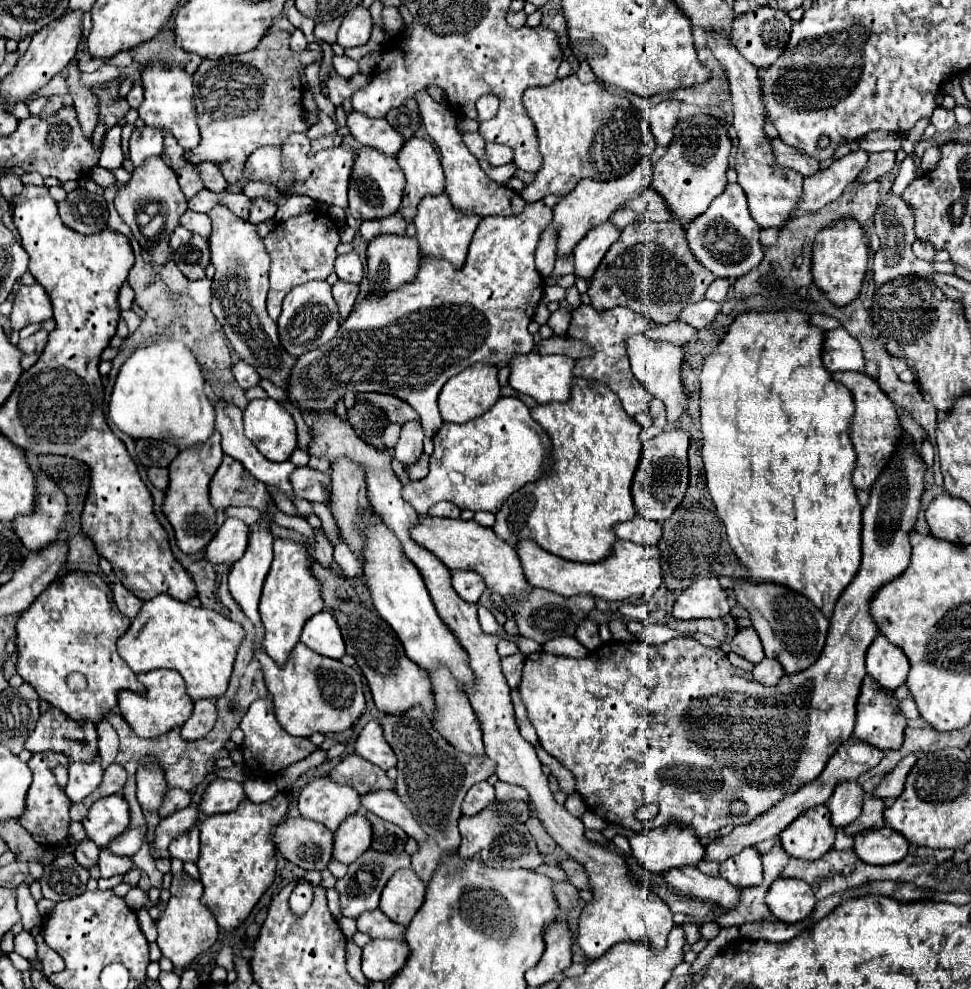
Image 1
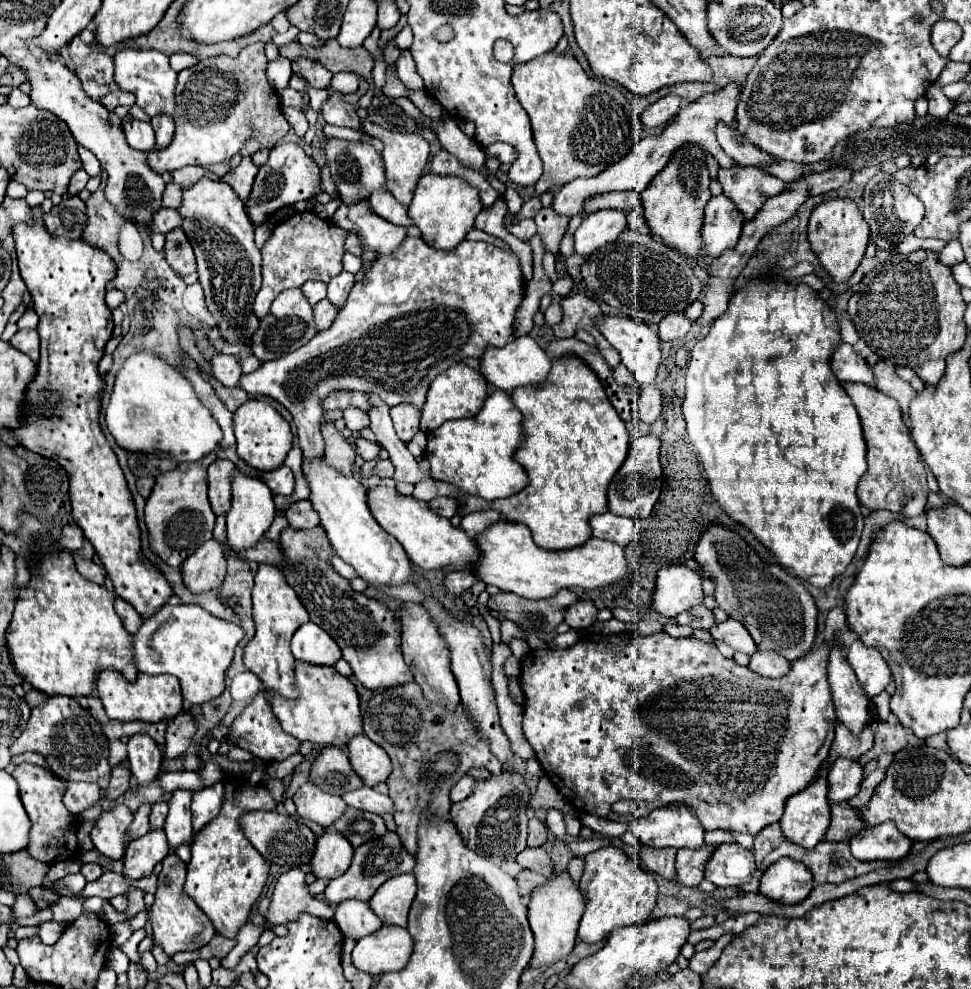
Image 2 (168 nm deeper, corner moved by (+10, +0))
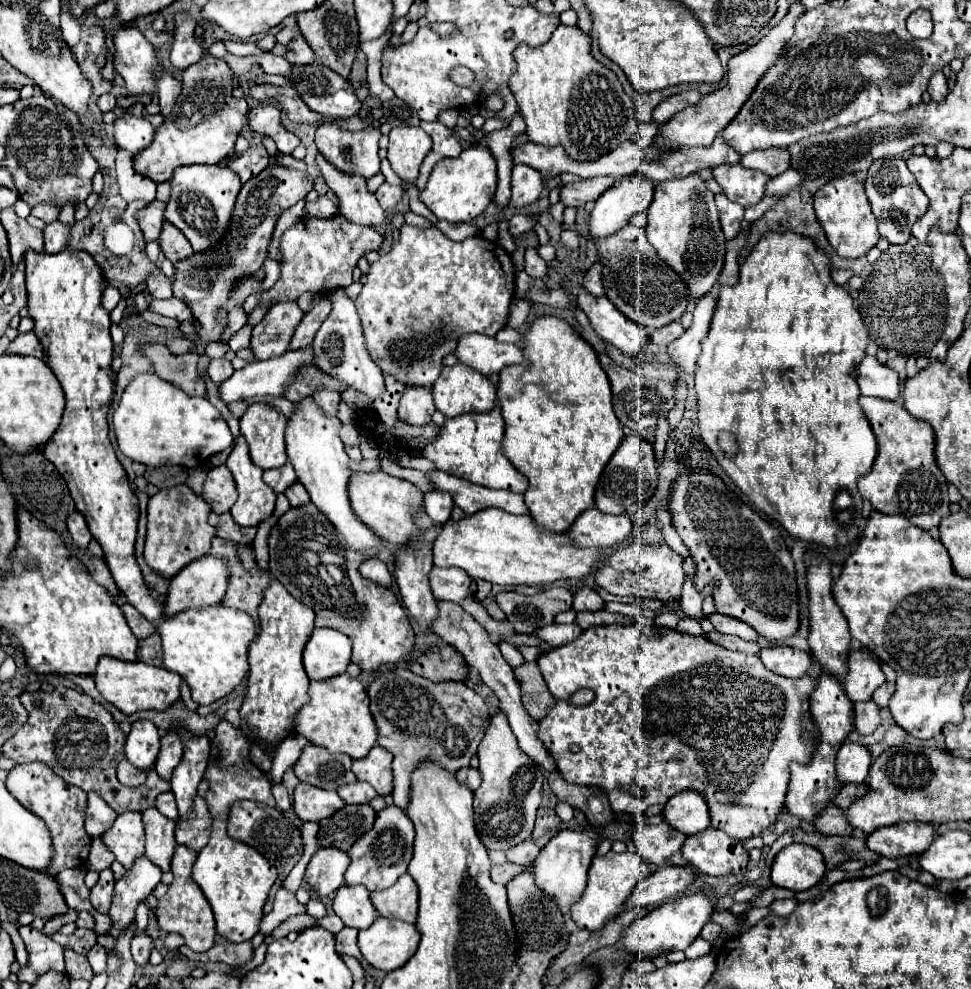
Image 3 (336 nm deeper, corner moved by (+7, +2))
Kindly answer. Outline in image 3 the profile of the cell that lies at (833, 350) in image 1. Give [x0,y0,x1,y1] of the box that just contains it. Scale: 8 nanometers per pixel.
[858,357,900,401]

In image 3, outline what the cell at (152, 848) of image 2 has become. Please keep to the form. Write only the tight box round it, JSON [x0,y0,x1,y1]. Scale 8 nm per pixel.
[108,857,162,937]

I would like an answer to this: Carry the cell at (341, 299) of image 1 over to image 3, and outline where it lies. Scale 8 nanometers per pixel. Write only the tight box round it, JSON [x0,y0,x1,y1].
[290,297,332,351]

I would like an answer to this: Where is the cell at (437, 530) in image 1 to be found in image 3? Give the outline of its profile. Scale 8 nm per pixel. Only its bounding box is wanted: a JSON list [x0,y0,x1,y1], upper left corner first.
[348,471,442,545]

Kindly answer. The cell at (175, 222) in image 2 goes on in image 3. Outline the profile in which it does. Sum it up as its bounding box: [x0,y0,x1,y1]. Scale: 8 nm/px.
[136,201,164,241]

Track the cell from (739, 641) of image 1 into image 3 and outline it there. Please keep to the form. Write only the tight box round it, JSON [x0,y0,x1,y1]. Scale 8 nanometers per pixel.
[708,613,758,641]

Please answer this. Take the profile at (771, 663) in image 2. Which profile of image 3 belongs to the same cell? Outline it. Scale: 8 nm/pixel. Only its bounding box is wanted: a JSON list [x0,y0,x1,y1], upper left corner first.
[760,645,812,679]

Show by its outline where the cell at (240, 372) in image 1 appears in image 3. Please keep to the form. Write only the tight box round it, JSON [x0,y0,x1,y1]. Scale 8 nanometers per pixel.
[208,359,234,383]

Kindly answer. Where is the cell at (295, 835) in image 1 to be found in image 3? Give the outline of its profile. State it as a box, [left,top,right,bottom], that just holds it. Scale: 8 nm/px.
[228,801,302,861]

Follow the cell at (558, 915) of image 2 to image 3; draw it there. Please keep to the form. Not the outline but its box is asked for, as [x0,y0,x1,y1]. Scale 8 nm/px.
[532,827,600,913]

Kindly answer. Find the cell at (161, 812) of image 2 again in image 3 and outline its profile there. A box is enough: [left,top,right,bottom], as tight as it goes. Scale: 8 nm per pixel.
[142,808,176,871]

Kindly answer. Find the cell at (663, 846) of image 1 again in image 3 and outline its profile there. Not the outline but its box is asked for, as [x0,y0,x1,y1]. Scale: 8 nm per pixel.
[664,791,710,835]

